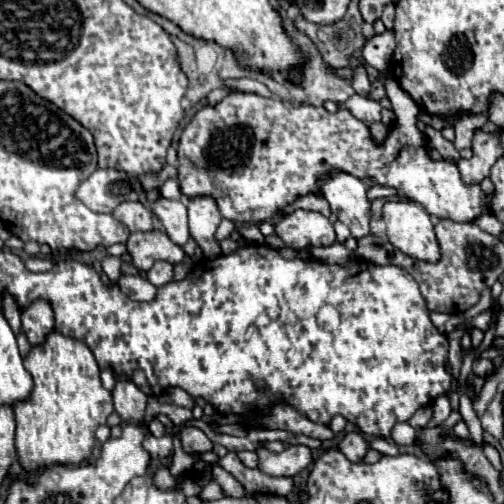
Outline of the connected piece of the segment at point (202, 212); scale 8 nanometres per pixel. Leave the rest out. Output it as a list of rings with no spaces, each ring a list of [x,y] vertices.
[[[192,198],[188,202],[188,222],[190,222],[190,236],[202,248],[204,258],[218,258],[220,242],[216,240],[216,228],[222,216],[216,208],[212,198]]]

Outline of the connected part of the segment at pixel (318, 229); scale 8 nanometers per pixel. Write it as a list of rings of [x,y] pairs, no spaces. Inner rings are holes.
[[[296,210],[282,216],[276,222],[276,234],[286,242],[286,246],[302,250],[304,246],[326,246],[336,240],[334,228],[328,218],[318,212]]]

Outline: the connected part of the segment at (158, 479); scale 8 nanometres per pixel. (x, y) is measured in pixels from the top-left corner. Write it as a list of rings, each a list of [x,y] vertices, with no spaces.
[[[160,468],[160,470],[156,472],[154,482],[156,482],[156,486],[158,486],[158,488],[162,488],[162,490],[174,488],[174,484],[176,484],[176,480],[172,478],[172,474],[170,474],[166,468]]]

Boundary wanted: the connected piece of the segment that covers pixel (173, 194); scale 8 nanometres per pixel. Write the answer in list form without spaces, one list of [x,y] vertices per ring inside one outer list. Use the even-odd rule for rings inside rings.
[[[166,180],[160,194],[164,198],[172,198],[172,200],[182,200],[182,194],[180,194],[180,188],[178,188],[178,182],[176,180]]]

